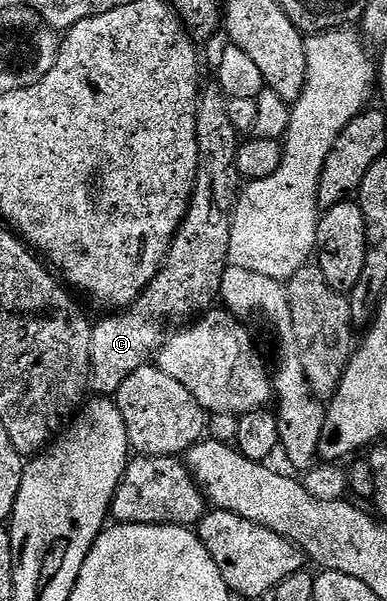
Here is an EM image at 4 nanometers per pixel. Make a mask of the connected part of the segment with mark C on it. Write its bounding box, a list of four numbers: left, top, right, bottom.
[89,83,239,398]

